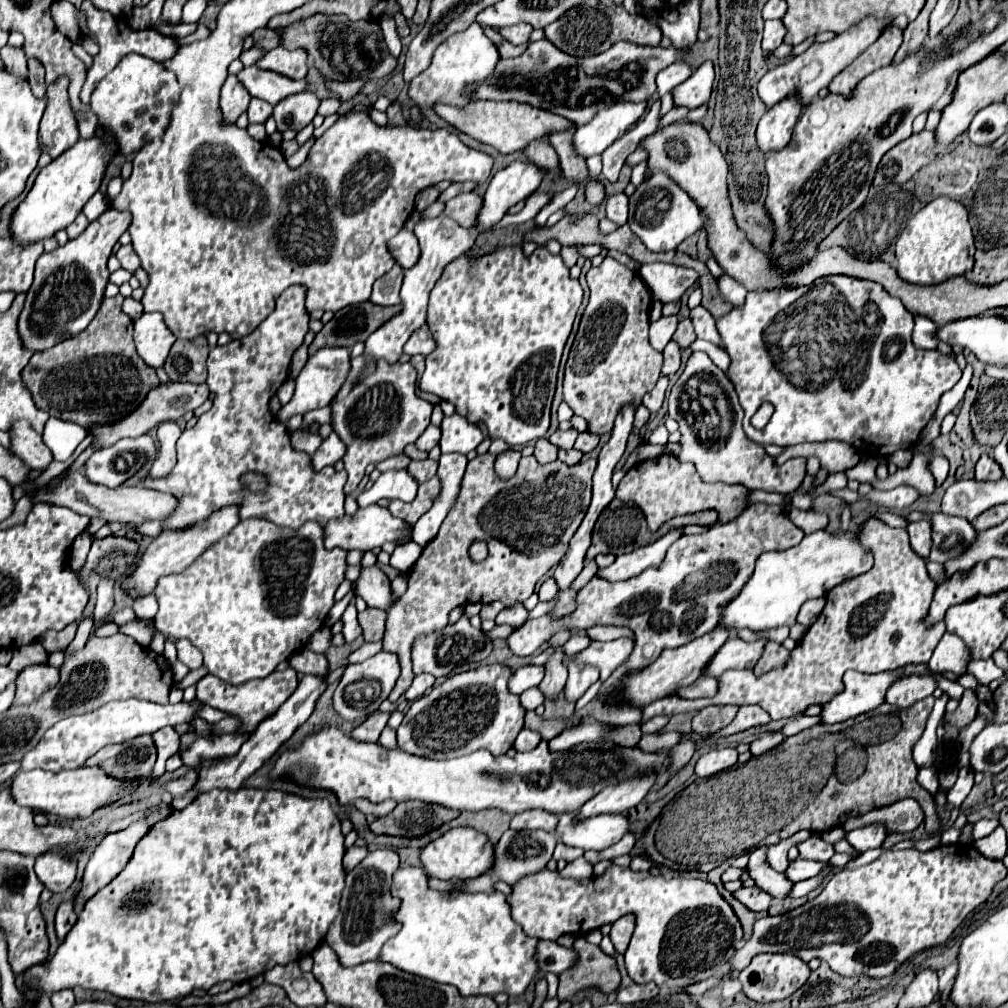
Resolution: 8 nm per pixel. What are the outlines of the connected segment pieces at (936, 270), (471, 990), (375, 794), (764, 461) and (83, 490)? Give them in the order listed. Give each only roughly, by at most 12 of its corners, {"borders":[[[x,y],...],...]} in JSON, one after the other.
{"borders":[[[937,197],[899,235],[897,273],[937,285],[975,263],[967,209]],[[421,867],[393,875],[403,929],[379,959],[519,997],[537,943],[503,893],[447,897]],[[335,725],[271,777],[343,805],[419,799],[473,813],[577,811],[663,775],[671,751],[611,741],[433,761]],[[703,351],[669,395],[677,459],[705,483],[791,493],[805,457],[777,465],[743,433],[735,387]],[[69,473],[55,491],[53,501],[109,523],[165,521],[175,495],[121,485],[109,489]]]}

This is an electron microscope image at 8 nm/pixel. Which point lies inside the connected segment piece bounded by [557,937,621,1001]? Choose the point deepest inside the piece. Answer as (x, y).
(595, 969)

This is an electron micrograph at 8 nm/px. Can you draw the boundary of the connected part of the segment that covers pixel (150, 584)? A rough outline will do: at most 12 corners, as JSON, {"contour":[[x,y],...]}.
{"contour":[[237,505],[163,529],[123,587],[147,595],[241,521]]}

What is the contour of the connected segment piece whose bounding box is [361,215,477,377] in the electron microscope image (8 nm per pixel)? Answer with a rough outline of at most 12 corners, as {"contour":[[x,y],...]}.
{"contour":[[449,217],[415,225],[421,257],[405,269],[401,313],[369,335],[363,377],[379,359],[397,363],[427,321],[443,265],[477,233]]}

